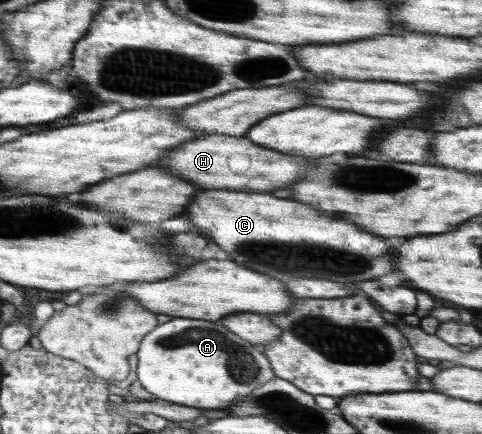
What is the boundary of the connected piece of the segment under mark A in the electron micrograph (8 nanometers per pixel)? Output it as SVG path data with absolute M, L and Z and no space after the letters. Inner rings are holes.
M173 318L165 324L158 324L142 341L136 354L138 364L135 374L145 390L155 394L157 399L201 409L221 410L233 406L253 394L262 384L273 382L276 377L265 349L259 344L250 344L237 333L230 332L223 320L207 322L191 318Z

